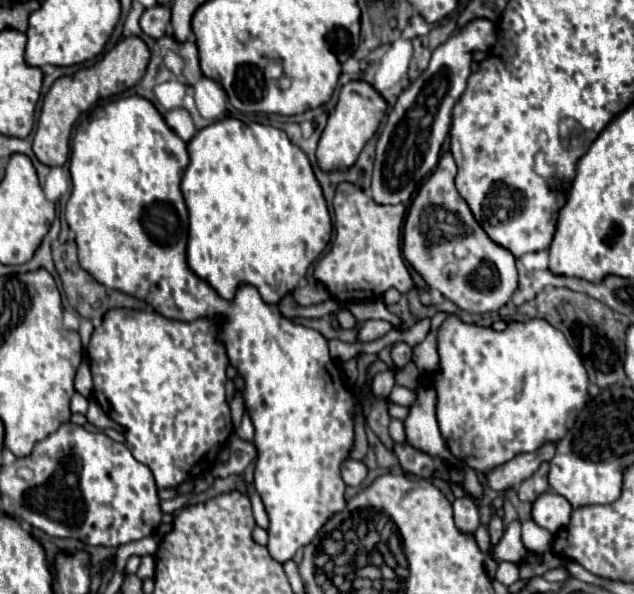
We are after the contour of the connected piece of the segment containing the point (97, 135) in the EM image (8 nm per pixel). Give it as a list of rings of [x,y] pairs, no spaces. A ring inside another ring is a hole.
[[[134,95],[134,97],[126,97],[126,99],[118,99],[118,101],[110,101],[102,107],[96,107],[88,119],[84,119],[78,129],[76,129],[76,135],[74,135],[74,143],[72,143],[72,153],[70,153],[70,175],[72,175],[72,193],[70,193],[70,199],[68,199],[68,205],[66,205],[66,223],[70,225],[70,229],[76,233],[76,245],[78,245],[78,259],[80,259],[80,265],[82,269],[86,269],[98,283],[110,287],[110,289],[118,289],[122,293],[128,293],[136,299],[142,299],[146,303],[150,303],[160,315],[168,317],[168,319],[176,319],[176,321],[186,321],[186,319],[198,319],[198,317],[206,317],[206,319],[216,319],[216,325],[218,325],[218,341],[224,345],[226,349],[226,355],[228,355],[228,361],[230,365],[238,371],[238,375],[244,379],[244,391],[242,391],[242,397],[244,397],[244,405],[246,405],[246,411],[250,413],[252,417],[252,425],[254,425],[254,445],[256,445],[256,451],[258,451],[258,457],[256,457],[256,467],[254,467],[254,487],[258,491],[258,495],[262,497],[262,503],[266,507],[266,513],[268,513],[268,519],[270,519],[270,525],[268,525],[268,535],[270,535],[270,541],[268,541],[268,551],[272,555],[272,559],[276,559],[278,563],[284,563],[288,559],[292,559],[292,555],[302,549],[304,545],[308,545],[316,533],[324,527],[326,521],[330,521],[336,513],[344,511],[346,507],[346,499],[344,499],[344,491],[346,491],[346,483],[342,481],[342,475],[340,475],[340,465],[348,459],[352,447],[354,447],[354,415],[356,415],[356,407],[358,407],[358,399],[356,399],[356,393],[352,391],[352,387],[348,383],[344,383],[344,373],[342,373],[342,367],[340,363],[336,363],[330,353],[328,353],[328,341],[314,329],[310,327],[304,327],[304,325],[298,325],[290,319],[286,319],[280,311],[278,311],[278,305],[270,305],[270,303],[264,303],[258,289],[248,285],[248,283],[242,283],[238,285],[236,289],[236,295],[232,301],[226,301],[222,299],[204,279],[200,279],[198,275],[194,275],[194,271],[188,267],[186,263],[186,243],[188,243],[188,209],[186,209],[186,203],[184,203],[184,197],[182,197],[182,191],[180,191],[180,181],[182,181],[182,175],[188,167],[188,151],[186,151],[186,143],[166,125],[166,121],[162,119],[162,115],[158,113],[158,109]]]

